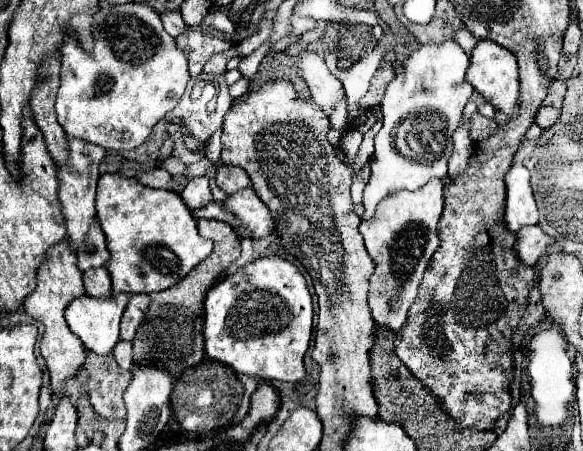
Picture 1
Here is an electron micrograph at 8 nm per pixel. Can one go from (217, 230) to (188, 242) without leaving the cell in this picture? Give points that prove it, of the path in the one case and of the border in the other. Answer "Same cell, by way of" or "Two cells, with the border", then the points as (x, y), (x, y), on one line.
Two cells, with the border (181, 281), (205, 257), (211, 254), (214, 247), (212, 239), (199, 235), (196, 220)

